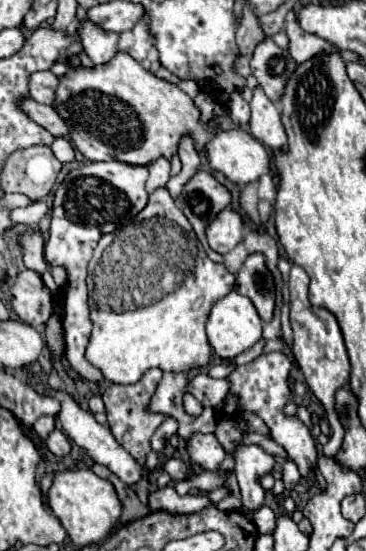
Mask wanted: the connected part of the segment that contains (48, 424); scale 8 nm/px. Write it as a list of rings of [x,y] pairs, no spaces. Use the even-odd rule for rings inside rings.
[[[41,416],[41,418],[33,424],[33,430],[35,430],[41,438],[45,438],[53,428],[55,428],[55,418],[53,418],[53,416]]]

